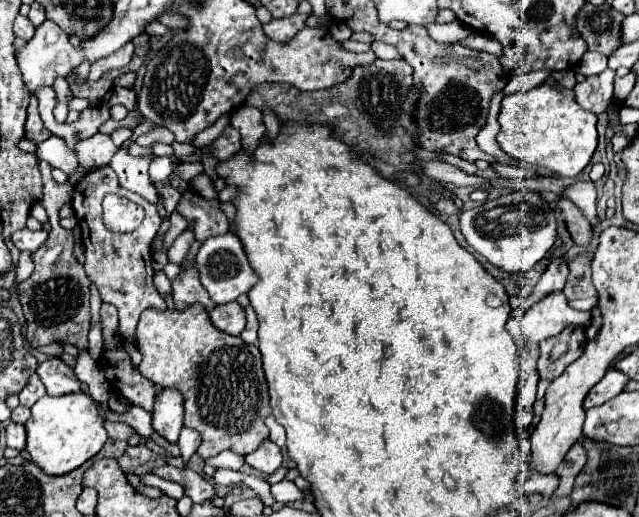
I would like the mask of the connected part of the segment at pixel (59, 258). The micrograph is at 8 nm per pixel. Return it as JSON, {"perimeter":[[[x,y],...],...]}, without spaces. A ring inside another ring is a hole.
{"perimeter":[[[39,161],[39,169],[43,175],[43,207],[49,215],[51,233],[49,239],[41,249],[37,249],[31,259],[35,265],[35,271],[29,279],[17,285],[17,297],[23,305],[23,313],[27,319],[27,341],[33,349],[51,345],[51,343],[69,343],[77,345],[79,349],[87,351],[89,341],[89,277],[83,269],[83,265],[73,255],[73,231],[67,231],[59,225],[59,209],[63,203],[71,201],[73,187],[57,185],[51,171],[53,167],[47,161]]]}

